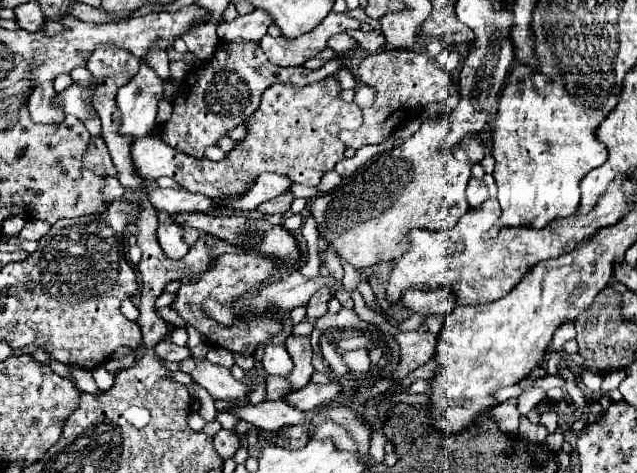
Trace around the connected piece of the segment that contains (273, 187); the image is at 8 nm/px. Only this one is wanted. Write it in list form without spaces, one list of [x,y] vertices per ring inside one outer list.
[[[262,173],[256,183],[250,187],[250,191],[238,199],[224,199],[218,201],[218,205],[228,207],[228,209],[242,209],[242,211],[252,211],[256,209],[260,203],[274,199],[276,195],[282,195],[284,191],[288,191],[292,185],[292,179],[288,179],[286,175],[280,173]]]

